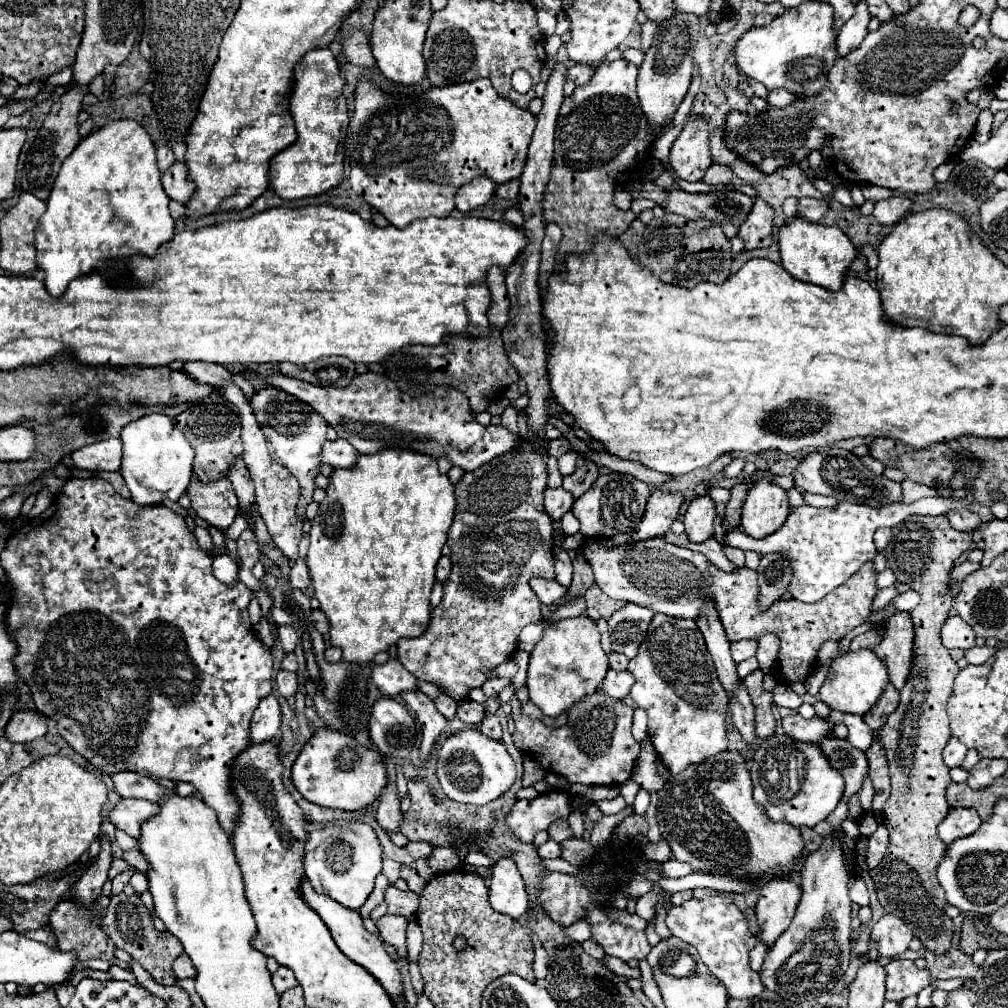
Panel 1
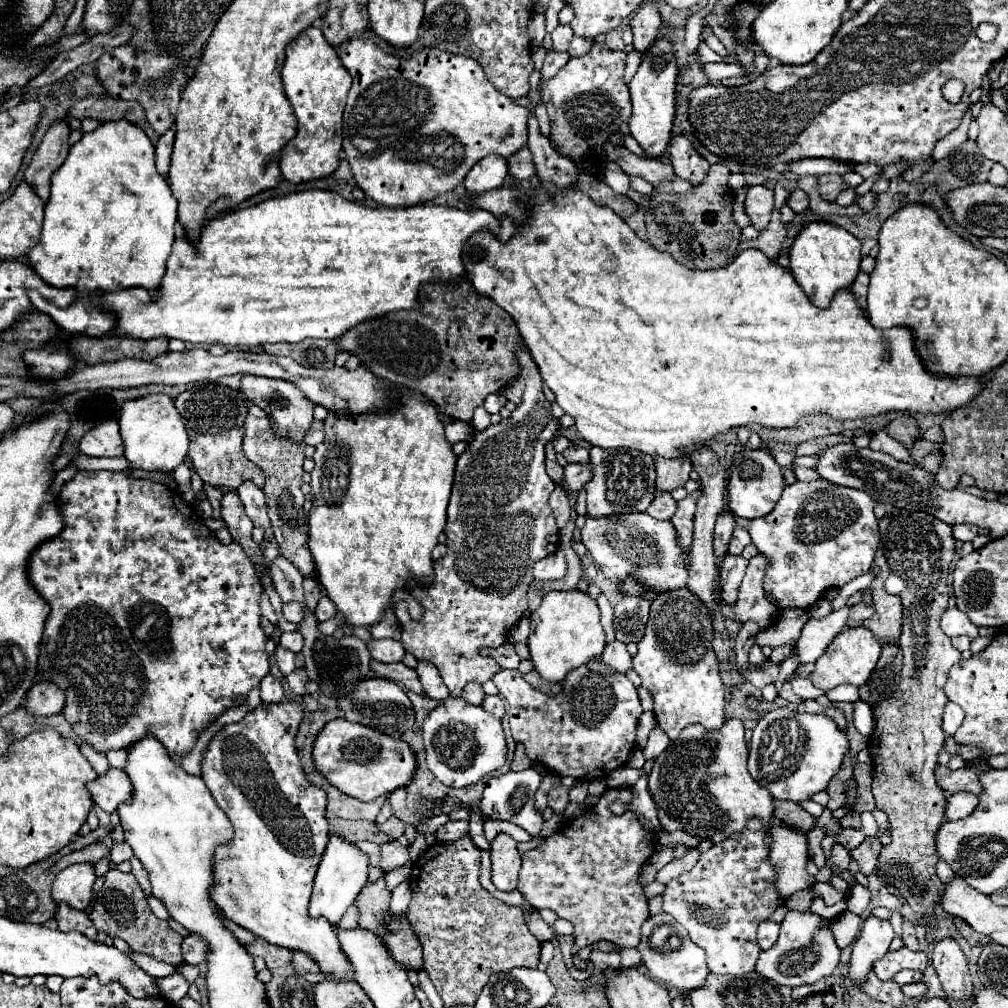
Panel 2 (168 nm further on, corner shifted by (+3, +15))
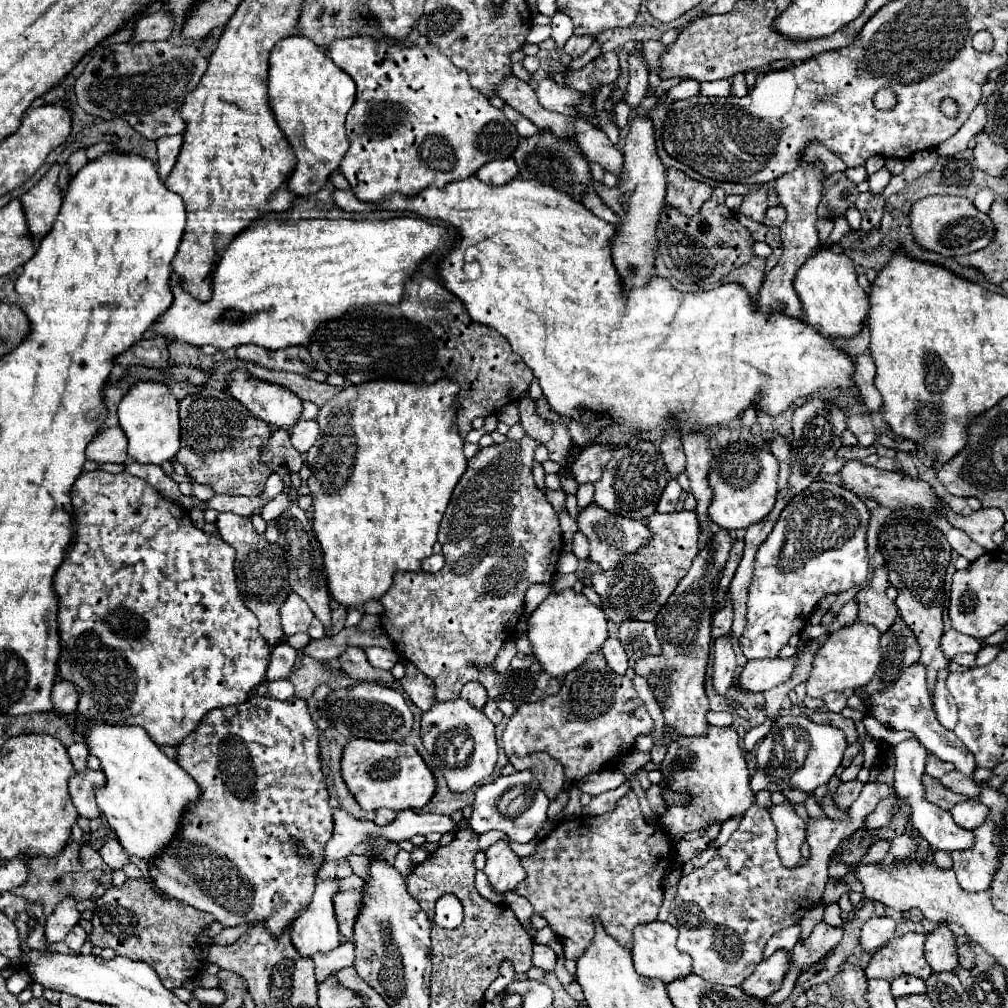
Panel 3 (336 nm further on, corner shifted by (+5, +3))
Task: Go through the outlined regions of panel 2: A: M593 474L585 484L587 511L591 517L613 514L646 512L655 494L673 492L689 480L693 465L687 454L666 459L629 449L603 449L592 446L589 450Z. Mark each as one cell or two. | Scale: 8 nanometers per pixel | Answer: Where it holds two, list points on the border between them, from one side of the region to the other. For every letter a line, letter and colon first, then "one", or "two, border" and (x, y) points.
A: two, border (655, 458), (655, 485), (657, 492)

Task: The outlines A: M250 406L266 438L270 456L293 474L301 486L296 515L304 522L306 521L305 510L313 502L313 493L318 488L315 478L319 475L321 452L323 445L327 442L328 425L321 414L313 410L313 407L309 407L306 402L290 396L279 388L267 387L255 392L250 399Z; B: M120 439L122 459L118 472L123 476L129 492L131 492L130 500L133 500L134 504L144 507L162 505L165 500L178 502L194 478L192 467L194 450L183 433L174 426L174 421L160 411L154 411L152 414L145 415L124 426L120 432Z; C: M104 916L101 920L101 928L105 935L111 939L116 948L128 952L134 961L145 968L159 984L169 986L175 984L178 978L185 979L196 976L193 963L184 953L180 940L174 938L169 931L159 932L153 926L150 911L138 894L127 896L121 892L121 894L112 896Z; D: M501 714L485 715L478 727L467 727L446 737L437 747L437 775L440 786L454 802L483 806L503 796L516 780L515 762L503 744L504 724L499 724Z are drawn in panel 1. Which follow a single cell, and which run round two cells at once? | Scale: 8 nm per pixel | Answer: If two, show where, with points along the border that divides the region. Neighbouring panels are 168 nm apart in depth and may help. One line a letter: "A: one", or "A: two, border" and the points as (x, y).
A: one
B: one
C: two, border (183, 953), (171, 964), (172, 971), (177, 978)
D: two, border (478, 727), (484, 735), (500, 741)

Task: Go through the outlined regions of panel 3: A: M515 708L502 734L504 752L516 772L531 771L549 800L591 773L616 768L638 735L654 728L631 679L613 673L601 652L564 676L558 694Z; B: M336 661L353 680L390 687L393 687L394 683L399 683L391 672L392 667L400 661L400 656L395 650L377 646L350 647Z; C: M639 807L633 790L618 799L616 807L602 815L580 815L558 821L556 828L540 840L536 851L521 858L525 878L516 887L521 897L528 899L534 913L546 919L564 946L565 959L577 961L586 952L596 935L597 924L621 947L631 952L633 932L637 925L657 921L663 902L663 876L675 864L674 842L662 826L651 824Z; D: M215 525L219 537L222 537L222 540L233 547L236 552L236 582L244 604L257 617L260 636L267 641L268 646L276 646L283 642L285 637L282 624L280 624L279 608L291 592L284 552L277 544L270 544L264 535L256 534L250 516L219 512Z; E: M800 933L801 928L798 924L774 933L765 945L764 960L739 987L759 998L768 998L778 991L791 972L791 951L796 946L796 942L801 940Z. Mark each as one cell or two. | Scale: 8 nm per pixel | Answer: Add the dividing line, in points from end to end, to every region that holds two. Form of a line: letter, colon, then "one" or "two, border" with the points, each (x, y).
A: two, border (510, 758), (545, 752), (563, 768), (566, 786)
B: two, border (364, 648), (365, 657), (369, 662), (378, 668), (390, 671)
C: one
D: one
E: two, border (790, 952), (786, 948), (780, 948), (764, 958)

